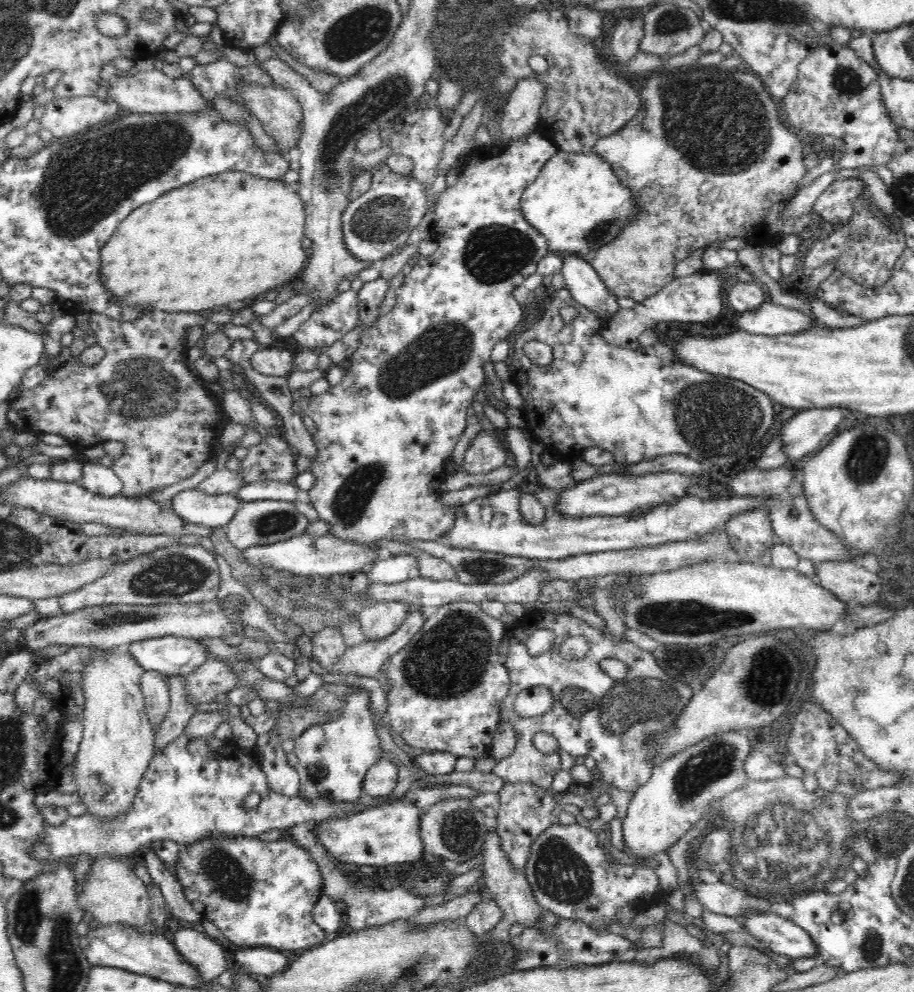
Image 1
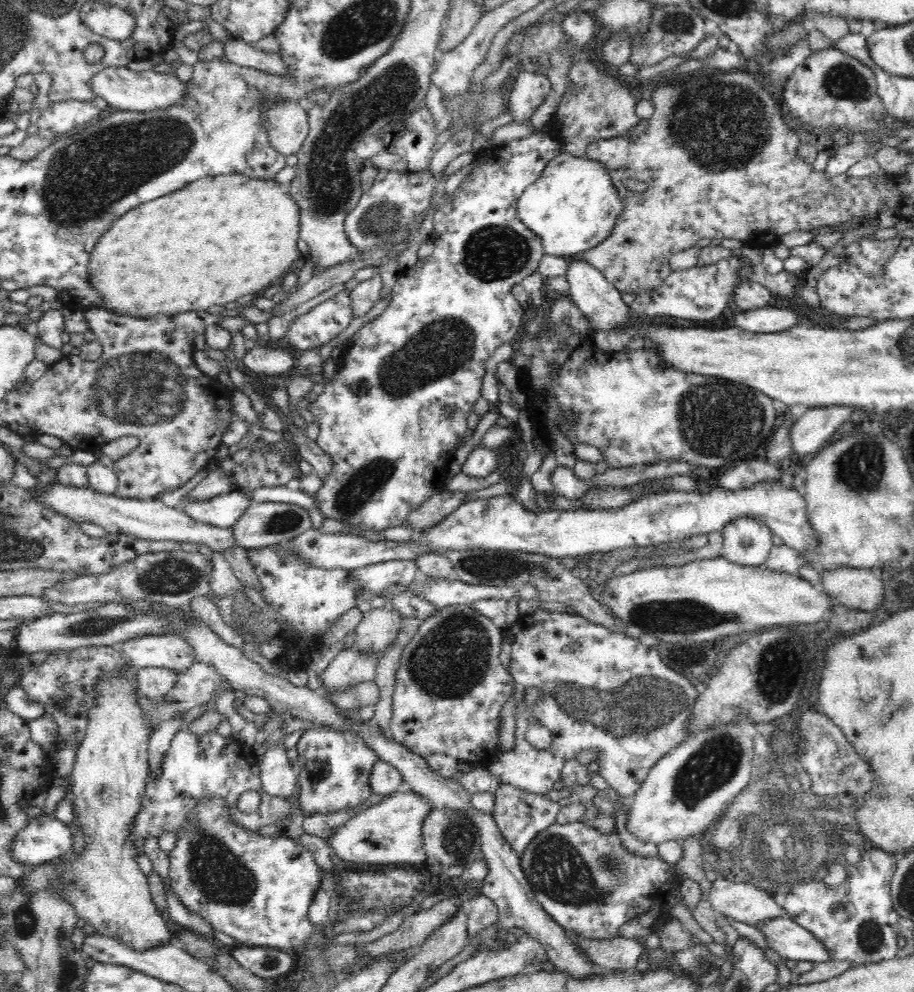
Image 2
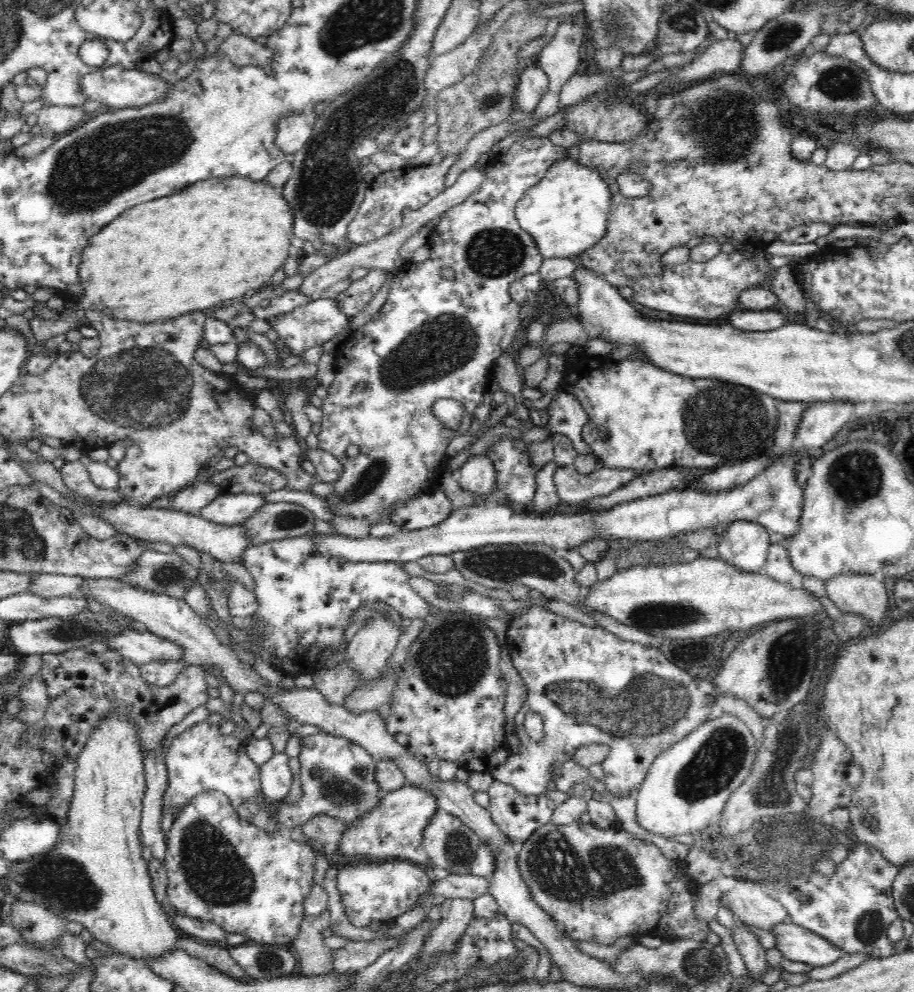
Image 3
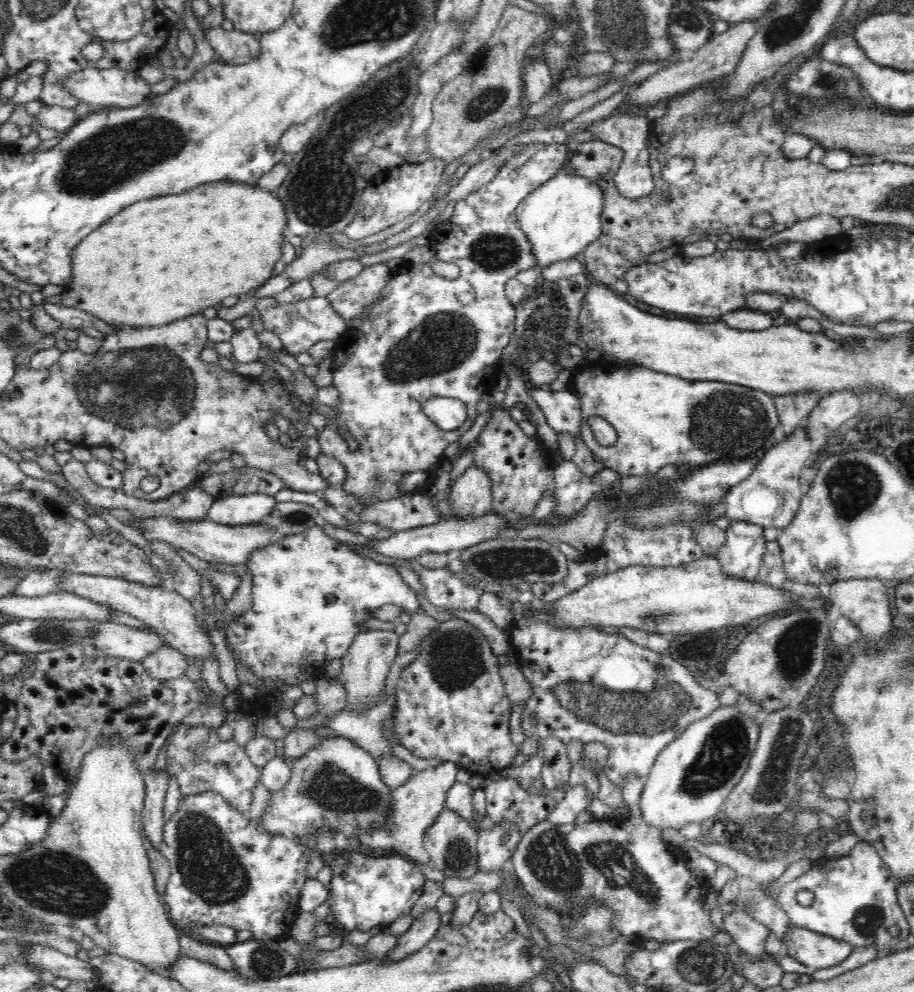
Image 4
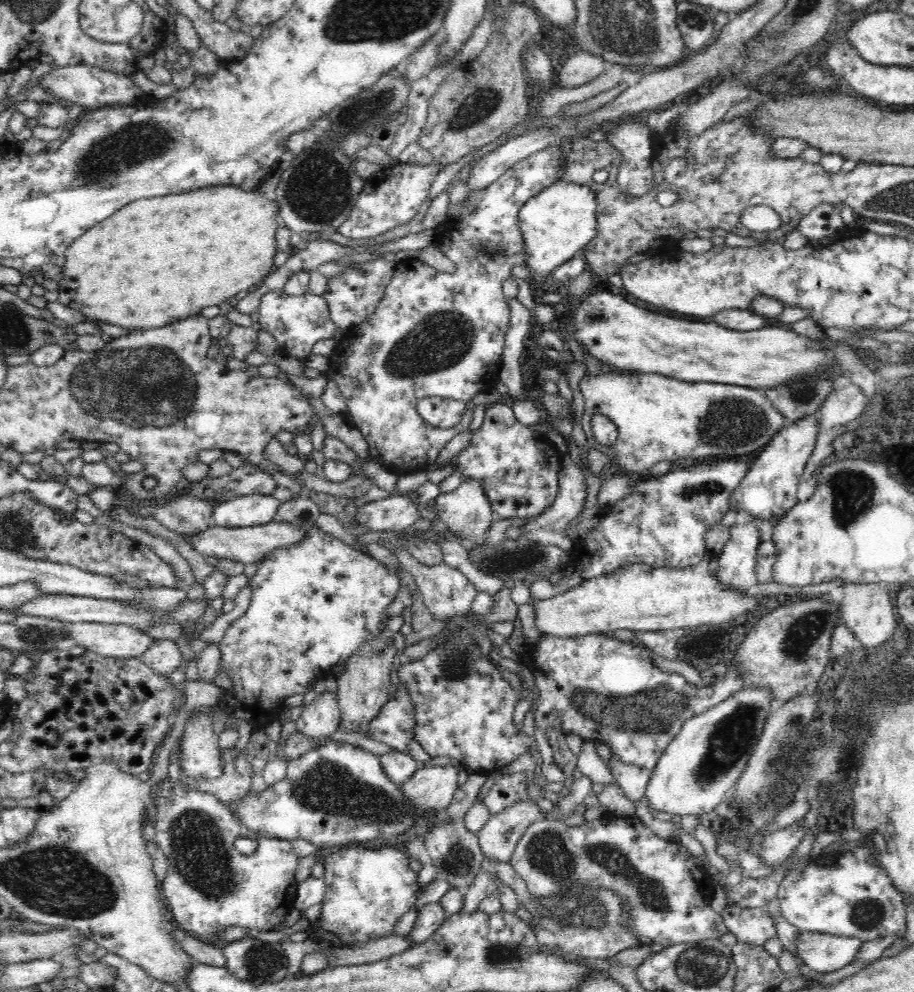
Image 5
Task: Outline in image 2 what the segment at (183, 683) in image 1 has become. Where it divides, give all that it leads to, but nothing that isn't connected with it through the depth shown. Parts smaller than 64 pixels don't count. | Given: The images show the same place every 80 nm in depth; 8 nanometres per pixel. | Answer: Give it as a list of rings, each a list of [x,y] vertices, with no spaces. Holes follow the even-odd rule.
[[[176,715],[167,721],[161,722],[151,734],[148,753],[149,774],[157,777],[163,767],[163,754],[170,748],[172,739],[178,732],[185,730],[184,716]]]

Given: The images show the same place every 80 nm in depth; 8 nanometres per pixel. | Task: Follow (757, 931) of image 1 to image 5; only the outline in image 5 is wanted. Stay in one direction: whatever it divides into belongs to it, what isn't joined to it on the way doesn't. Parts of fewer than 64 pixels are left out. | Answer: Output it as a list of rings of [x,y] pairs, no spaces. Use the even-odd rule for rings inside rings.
[[[800,931],[795,954],[806,966],[830,973],[854,962],[862,943],[858,938]]]

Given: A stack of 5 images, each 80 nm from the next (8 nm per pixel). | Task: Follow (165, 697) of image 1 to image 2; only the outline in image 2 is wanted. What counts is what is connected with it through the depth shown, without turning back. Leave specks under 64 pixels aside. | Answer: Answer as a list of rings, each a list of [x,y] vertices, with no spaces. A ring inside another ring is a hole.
[[[139,667],[137,682],[144,696],[153,702],[158,702],[173,690],[179,675],[166,668]]]

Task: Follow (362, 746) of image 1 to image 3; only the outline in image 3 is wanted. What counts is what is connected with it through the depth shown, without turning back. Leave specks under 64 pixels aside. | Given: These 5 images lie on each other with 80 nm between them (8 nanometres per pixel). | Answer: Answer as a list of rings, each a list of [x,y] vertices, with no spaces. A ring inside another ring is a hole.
[[[322,730],[302,737],[299,762],[303,793],[292,805],[284,801],[276,802],[270,820],[273,829],[303,826],[319,814],[342,820],[350,826],[354,820],[378,806],[385,796],[376,782],[376,760],[364,747],[346,737],[335,737]]]

